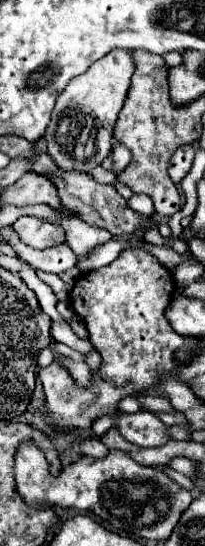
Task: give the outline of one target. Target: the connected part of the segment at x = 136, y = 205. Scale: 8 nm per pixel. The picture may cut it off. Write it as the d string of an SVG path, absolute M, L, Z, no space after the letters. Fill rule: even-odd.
M135 193L129 201L129 207L141 215L153 215L153 201L149 195L141 195L141 193Z

